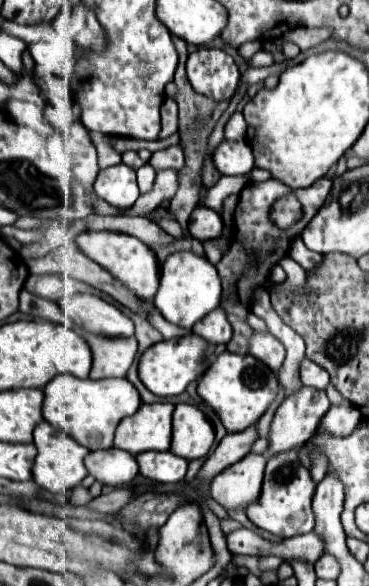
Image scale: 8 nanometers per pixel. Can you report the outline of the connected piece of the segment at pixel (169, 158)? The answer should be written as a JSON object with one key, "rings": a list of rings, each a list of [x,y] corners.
{"rings":[[[182,144],[168,146],[168,148],[164,148],[164,150],[154,152],[152,158],[150,158],[150,164],[152,164],[154,168],[176,168],[176,170],[180,170],[180,168],[184,166],[182,152],[184,152],[184,146],[182,146]]]}

